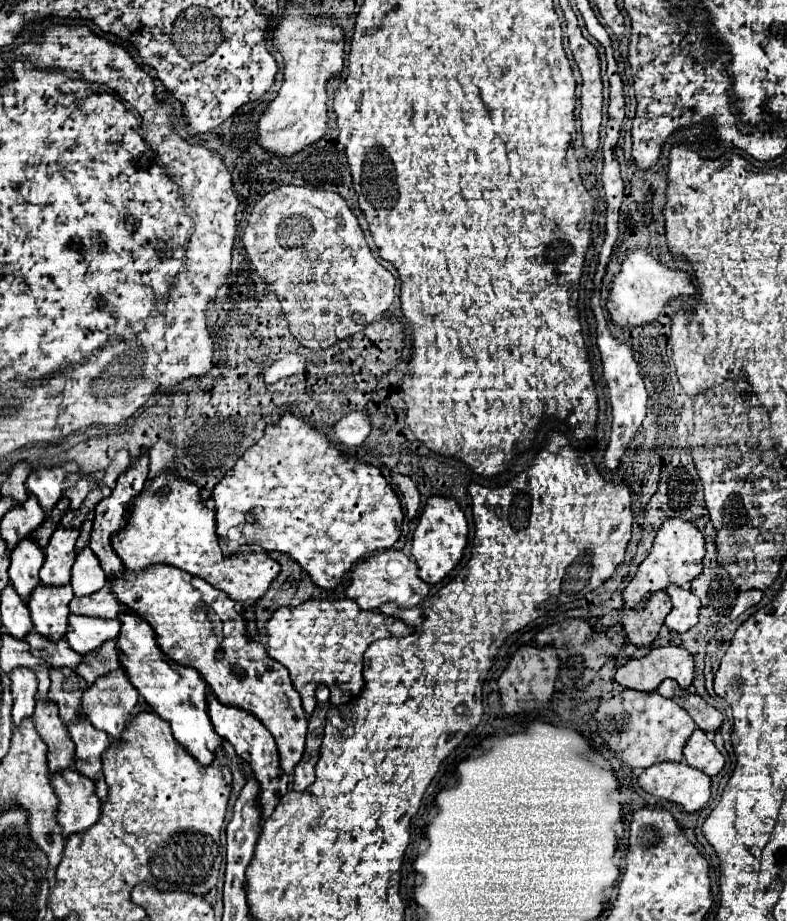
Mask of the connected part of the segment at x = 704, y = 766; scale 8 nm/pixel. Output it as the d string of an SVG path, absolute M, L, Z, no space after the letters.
M701 729L693 731L693 735L687 741L683 753L685 753L685 761L691 767L703 771L709 777L717 775L723 769L723 765L725 765L723 755L717 751L717 747L713 745L713 741L709 741L707 735L705 735L705 731L701 731Z

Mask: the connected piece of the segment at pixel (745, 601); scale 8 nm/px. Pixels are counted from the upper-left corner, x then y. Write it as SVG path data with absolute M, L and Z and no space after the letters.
M745 591L745 593L739 593L739 597L737 597L737 601L735 601L729 617L731 619L737 619L743 611L747 611L753 605L757 605L761 599L763 599L763 593L761 591Z

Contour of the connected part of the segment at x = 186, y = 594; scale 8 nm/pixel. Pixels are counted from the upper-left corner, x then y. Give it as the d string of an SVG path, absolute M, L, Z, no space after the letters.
M165 563L143 571L127 569L113 577L109 585L125 607L153 627L157 645L169 659L193 667L223 705L245 709L261 719L277 743L281 769L291 775L305 749L309 715L301 707L301 697L293 689L287 669L273 661L261 643L247 637L237 603L201 577Z

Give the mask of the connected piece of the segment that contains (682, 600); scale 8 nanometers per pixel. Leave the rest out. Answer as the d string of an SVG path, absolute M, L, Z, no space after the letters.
M669 587L667 593L671 597L673 609L665 619L665 625L669 627L669 631L677 631L677 633L689 631L693 625L697 625L697 615L701 607L699 597L695 597L691 591L681 587Z

